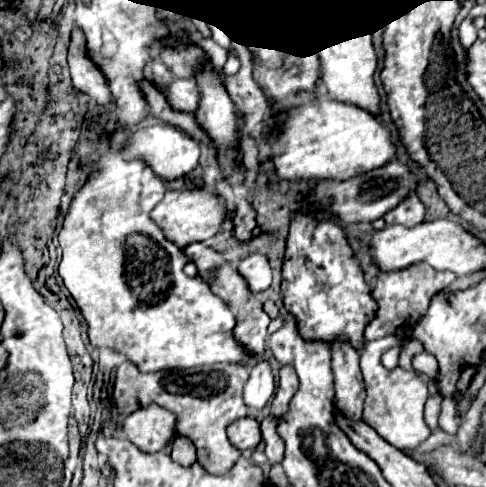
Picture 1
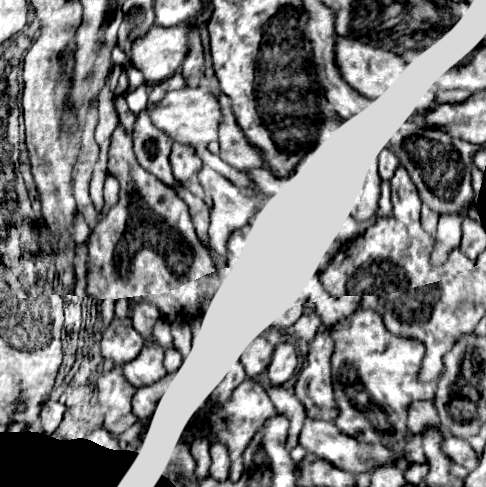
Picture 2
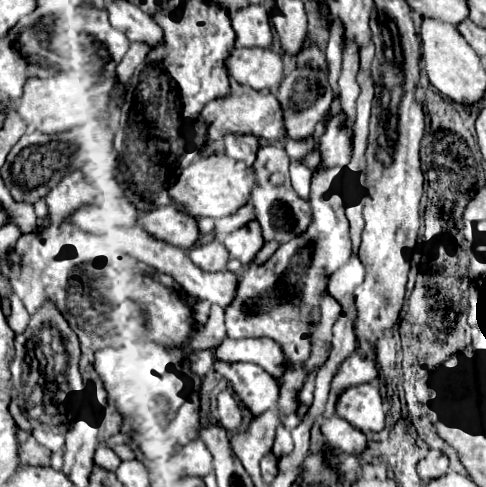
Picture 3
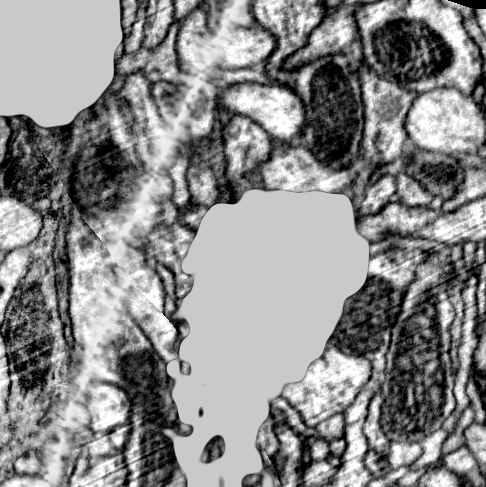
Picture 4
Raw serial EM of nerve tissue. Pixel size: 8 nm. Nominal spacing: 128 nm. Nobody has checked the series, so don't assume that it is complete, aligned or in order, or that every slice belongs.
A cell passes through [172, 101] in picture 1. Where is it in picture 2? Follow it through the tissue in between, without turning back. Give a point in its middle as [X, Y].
[173, 5]

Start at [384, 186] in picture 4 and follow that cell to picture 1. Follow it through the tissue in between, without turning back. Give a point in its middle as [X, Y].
[411, 212]

